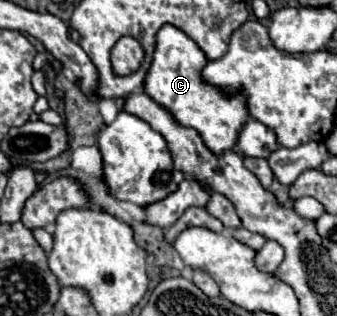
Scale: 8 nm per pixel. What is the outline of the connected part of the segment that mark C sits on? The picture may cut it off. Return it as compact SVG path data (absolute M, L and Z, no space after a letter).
M164 25L156 33L156 49L150 69L144 77L144 93L168 109L180 125L196 129L212 153L224 153L226 149L234 149L238 129L242 129L248 119L248 109L242 95L226 97L220 89L202 79L200 73L206 61L208 59L202 49L186 33L174 25Z

